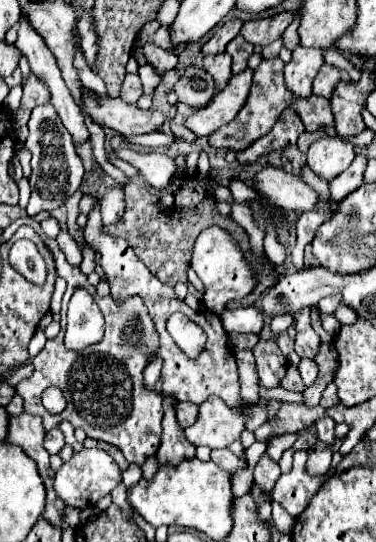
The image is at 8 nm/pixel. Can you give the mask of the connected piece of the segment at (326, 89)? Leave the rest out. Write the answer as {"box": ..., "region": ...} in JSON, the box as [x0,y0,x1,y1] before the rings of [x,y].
{"box":[314,65,342,99],"region":[[[322,65],[320,73],[314,79],[314,93],[320,95],[320,97],[330,99],[334,89],[336,89],[336,85],[340,83],[340,79],[342,79],[340,77],[340,69],[330,67],[330,65]]]}

